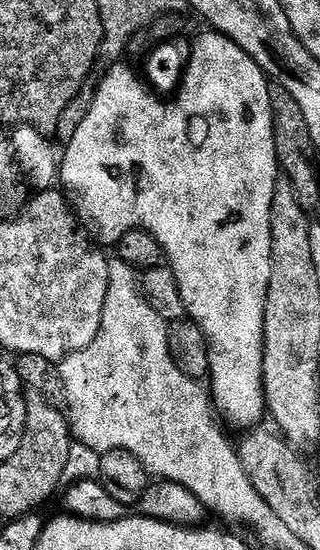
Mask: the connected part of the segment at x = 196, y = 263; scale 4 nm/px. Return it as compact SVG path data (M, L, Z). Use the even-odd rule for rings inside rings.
M207 30L207 33L196 44L193 44L193 51L187 61L182 85L174 97L174 99L176 98L175 104L166 104L163 101L166 99L160 98L144 83L139 72L137 74L133 69L126 68L125 65L126 63L120 62L110 65L106 69L107 73L104 74L103 81L94 91L95 101L85 114L85 122L81 122L81 126L77 126L75 133L66 141L67 152L65 148L59 166L62 191L70 200L71 207L75 209L80 224L100 245L118 245L119 240L125 238L125 234L129 234L135 228L145 228L161 242L161 246L165 246L170 267L175 269L175 276L179 280L188 315L203 329L204 334L207 335L207 341L211 343L209 388L213 393L214 407L222 415L224 412L237 424L258 425L262 421L259 419L267 412L267 399L263 393L263 331L265 330L265 306L269 294L271 259L273 258L271 207L275 197L275 187L281 179L281 169L275 149L275 115L271 105L269 78L260 70L257 62L253 62L253 58L249 58L249 54L245 54L245 50L241 50L241 46L237 46L227 36L214 30Z

